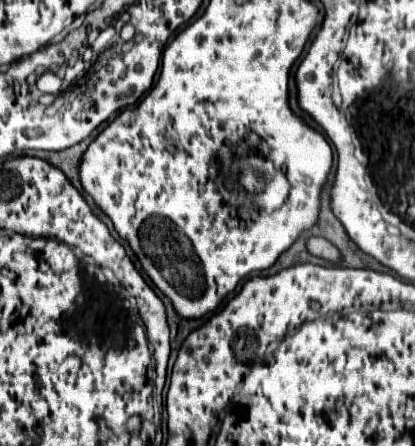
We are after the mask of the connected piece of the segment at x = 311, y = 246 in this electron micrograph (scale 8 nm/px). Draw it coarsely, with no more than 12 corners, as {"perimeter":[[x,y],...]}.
{"perimeter":[[323,237],[307,241],[309,253],[331,261],[341,261],[341,251]]}

